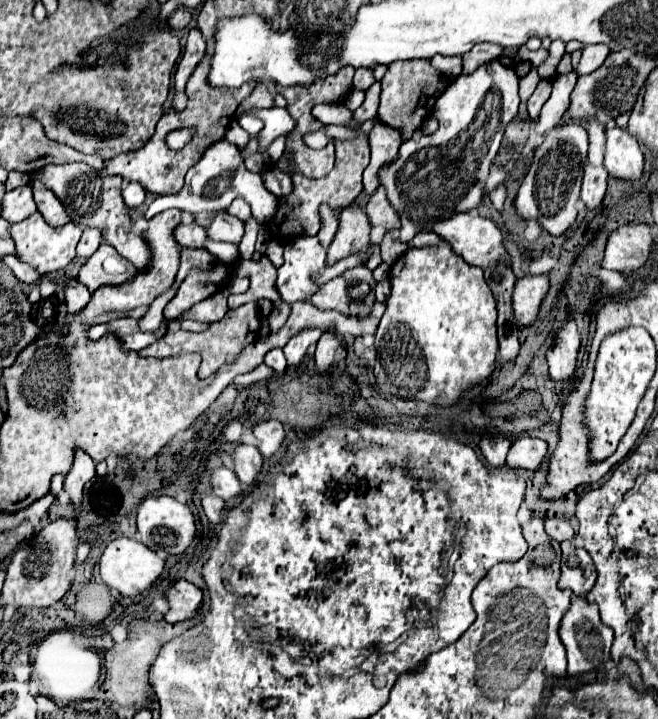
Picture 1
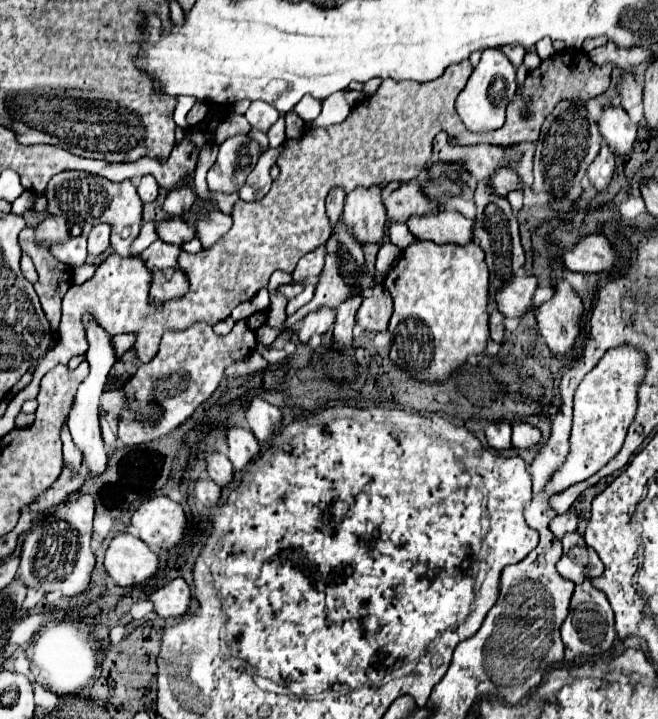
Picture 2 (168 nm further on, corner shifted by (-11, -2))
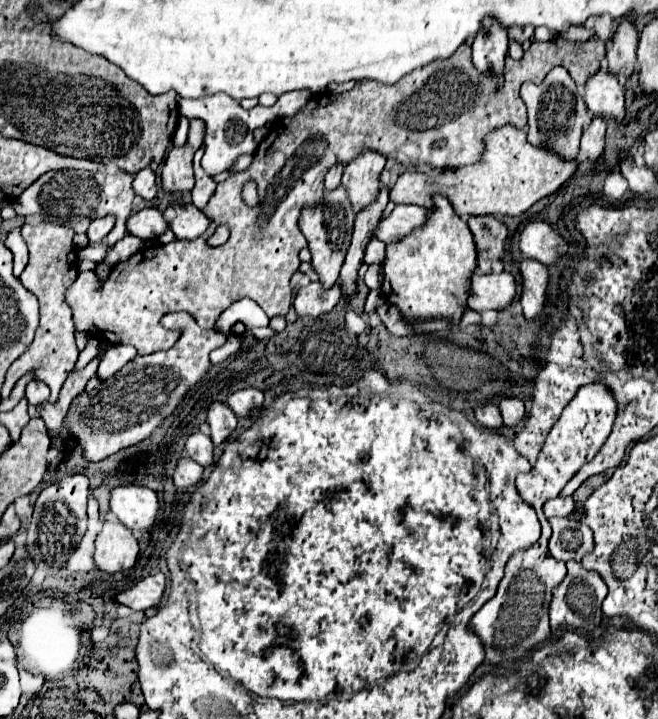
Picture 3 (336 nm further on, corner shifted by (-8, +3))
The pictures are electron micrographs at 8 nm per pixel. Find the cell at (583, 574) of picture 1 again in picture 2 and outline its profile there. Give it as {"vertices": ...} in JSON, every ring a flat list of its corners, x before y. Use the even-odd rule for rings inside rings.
{"vertices":[[578,532,564,534,562,546,564,552,556,568,564,578,570,578,574,584,580,584,584,578,594,578,604,572,604,564,598,558,596,550,586,546,584,538]]}

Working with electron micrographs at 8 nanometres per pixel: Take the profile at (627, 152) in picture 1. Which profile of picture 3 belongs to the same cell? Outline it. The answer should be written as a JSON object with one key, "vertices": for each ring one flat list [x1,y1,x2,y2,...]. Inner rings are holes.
{"vertices":[[599,71,595,73,587,85,585,85,585,103,587,109,595,117,605,117,605,119,615,119,617,123,623,123,625,119,625,97,623,97,623,87,619,85,617,77]]}

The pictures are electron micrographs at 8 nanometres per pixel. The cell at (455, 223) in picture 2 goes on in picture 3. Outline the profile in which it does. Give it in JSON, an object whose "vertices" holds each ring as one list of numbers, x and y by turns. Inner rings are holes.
{"vertices":[[397,205,393,213,381,219,379,227,375,229,375,237,389,243,397,243,401,237,409,235,413,229,419,229,429,219,429,209,419,205]]}

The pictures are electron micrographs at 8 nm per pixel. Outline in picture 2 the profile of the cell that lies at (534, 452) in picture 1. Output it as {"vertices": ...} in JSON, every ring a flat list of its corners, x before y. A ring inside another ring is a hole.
{"vertices":[[518,420,512,424,512,446,514,448,530,448,538,444,540,430,524,420]]}

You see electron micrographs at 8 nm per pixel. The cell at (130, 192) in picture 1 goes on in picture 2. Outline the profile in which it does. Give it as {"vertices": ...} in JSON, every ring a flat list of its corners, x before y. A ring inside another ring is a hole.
{"vertices":[[142,176,138,180,138,196,142,202,154,202,158,196,158,182,154,176]]}

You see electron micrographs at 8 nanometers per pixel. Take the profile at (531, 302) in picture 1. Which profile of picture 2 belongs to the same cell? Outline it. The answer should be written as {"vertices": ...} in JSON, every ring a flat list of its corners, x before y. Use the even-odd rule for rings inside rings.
{"vertices":[[534,276,512,278,504,288,500,288,494,294,498,310,510,318,522,316,532,304,532,294,536,290,536,284,538,284,538,280]]}

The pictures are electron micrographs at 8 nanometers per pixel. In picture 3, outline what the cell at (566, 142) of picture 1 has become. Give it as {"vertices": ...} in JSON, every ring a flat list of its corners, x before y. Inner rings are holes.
{"vertices":[[557,67,545,77,543,83,539,85,525,83,521,87,521,99,529,111,529,131,527,131,529,143,541,149,549,149,551,153,557,153,557,157,565,161,575,161,579,155,581,133,585,125,589,125,591,115,587,111,583,97,579,95,575,81,569,77,569,71,565,67]]}

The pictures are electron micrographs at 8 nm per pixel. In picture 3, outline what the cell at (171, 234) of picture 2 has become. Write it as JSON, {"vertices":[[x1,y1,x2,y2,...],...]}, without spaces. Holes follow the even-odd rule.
{"vertices":[[141,209,127,219,127,231,131,235,141,237,143,241,157,239,167,229,169,229,169,223,159,209]]}

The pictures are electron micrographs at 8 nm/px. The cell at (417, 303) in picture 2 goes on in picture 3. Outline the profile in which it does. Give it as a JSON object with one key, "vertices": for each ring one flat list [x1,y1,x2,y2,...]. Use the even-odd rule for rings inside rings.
{"vertices":[[435,195,433,201,435,209,431,211,425,227,415,229,411,235,387,247,381,291,391,305,397,305,397,309,401,309,405,321,421,321,421,317,425,317,425,321,429,321,429,317,449,317,449,321,457,325,457,321,461,321,461,313,467,309,465,297,469,297,469,277,473,277,477,267,477,249,467,223,455,215,451,203,443,195]]}

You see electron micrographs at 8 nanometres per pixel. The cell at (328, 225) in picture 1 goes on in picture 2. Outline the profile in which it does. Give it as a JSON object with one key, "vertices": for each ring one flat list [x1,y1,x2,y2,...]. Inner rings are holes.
{"vertices":[[338,186,332,188,330,194,328,194,328,198,326,198,326,212,328,212,328,216,330,216,332,226,338,222,338,218,340,218,340,214,342,214,344,198,346,198,346,192,340,190]]}

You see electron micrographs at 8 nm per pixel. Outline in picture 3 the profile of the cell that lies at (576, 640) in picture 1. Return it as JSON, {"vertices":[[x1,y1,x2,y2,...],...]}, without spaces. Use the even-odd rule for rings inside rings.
{"vertices":[[567,563,567,577,563,583,553,591,553,601,549,607,551,615,551,629,555,633,563,629,581,629,581,631,595,631,601,627,601,603,607,595,607,585,595,571,587,571,581,567,581,563]]}

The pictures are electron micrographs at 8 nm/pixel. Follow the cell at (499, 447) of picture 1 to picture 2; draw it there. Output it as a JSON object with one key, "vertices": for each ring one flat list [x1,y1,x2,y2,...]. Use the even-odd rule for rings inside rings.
{"vertices":[[498,420,498,422,492,422,486,426,486,438,488,438,488,444,494,448,494,450,508,450,512,444,510,444,510,434,512,434,512,428,508,422,504,420]]}

